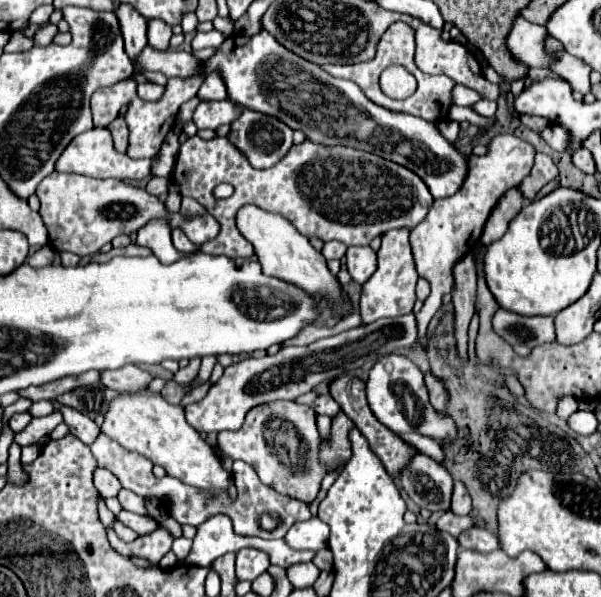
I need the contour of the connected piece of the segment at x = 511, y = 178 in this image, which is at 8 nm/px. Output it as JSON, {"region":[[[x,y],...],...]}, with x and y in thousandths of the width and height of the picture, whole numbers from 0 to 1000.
{"region":[[[839,223],[819,229],[809,260],[775,263],[779,290],[769,313],[742,333],[725,333],[709,367],[702,367],[689,384],[682,384],[682,410],[696,461],[712,467],[719,477],[715,497],[705,504],[705,514],[692,524],[696,568],[702,575],[709,571],[709,551],[715,534],[735,514],[735,494],[749,491],[752,484],[752,447],[762,441],[762,434],[769,434],[779,420],[792,414],[819,350],[845,317],[859,313],[859,307],[865,307],[882,290],[889,276],[889,260],[892,260],[889,246],[859,226]]]}

